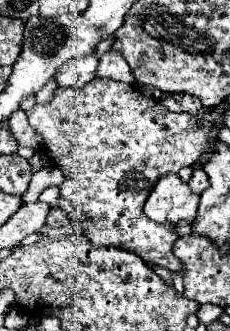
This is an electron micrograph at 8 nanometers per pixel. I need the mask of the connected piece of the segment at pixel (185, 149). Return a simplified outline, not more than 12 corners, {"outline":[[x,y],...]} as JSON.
{"outline":[[127,83],[27,113],[77,179],[75,233],[183,275],[143,203],[207,151],[205,119]]}

